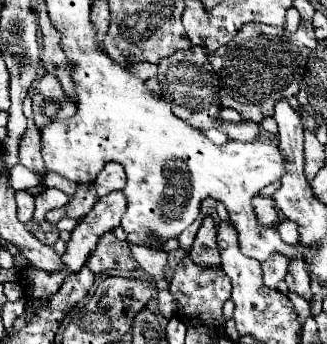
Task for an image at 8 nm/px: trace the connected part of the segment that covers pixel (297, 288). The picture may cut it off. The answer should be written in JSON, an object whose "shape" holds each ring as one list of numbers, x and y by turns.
{"shape":[[291,261,289,263,289,273,285,277,285,283,287,283,289,291,311,301,311,283,309,283,309,277,307,277,305,261]]}

